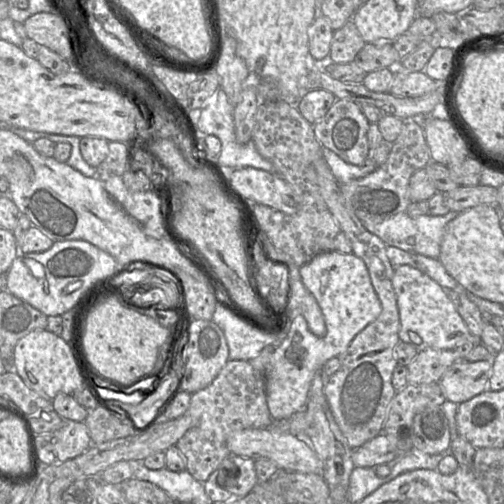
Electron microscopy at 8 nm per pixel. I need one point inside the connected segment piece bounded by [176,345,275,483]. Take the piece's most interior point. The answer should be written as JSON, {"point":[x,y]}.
{"point":[236,399]}

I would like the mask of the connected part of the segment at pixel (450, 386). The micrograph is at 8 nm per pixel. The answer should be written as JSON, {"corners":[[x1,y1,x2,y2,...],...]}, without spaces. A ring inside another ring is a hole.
{"corners":[[490,360,454,362,439,381,443,395,448,401,460,404,486,391,491,367]]}

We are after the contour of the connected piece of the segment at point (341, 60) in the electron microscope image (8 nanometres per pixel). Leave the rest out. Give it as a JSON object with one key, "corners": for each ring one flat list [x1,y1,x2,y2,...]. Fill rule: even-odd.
{"corners":[[351,19,342,28,334,31,330,45,330,60,338,64,352,63,365,44]]}

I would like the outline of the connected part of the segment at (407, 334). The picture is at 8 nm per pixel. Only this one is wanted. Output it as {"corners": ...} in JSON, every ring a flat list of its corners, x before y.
{"corners":[[400,265,394,269,392,285,396,294,399,311,400,327,398,334,401,342,411,344,420,352,427,348,453,350,458,345,472,339,466,323,458,313,448,293,427,274,410,265]]}

